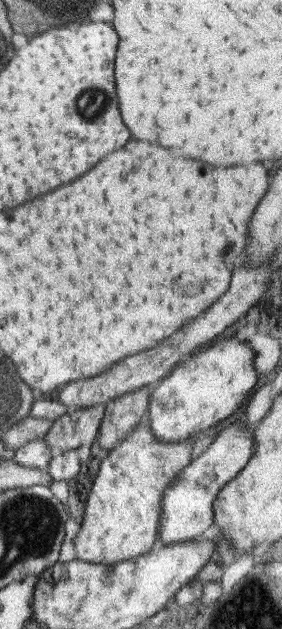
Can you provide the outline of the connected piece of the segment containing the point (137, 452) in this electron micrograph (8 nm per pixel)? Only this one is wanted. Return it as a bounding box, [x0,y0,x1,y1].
[73,425,193,564]

